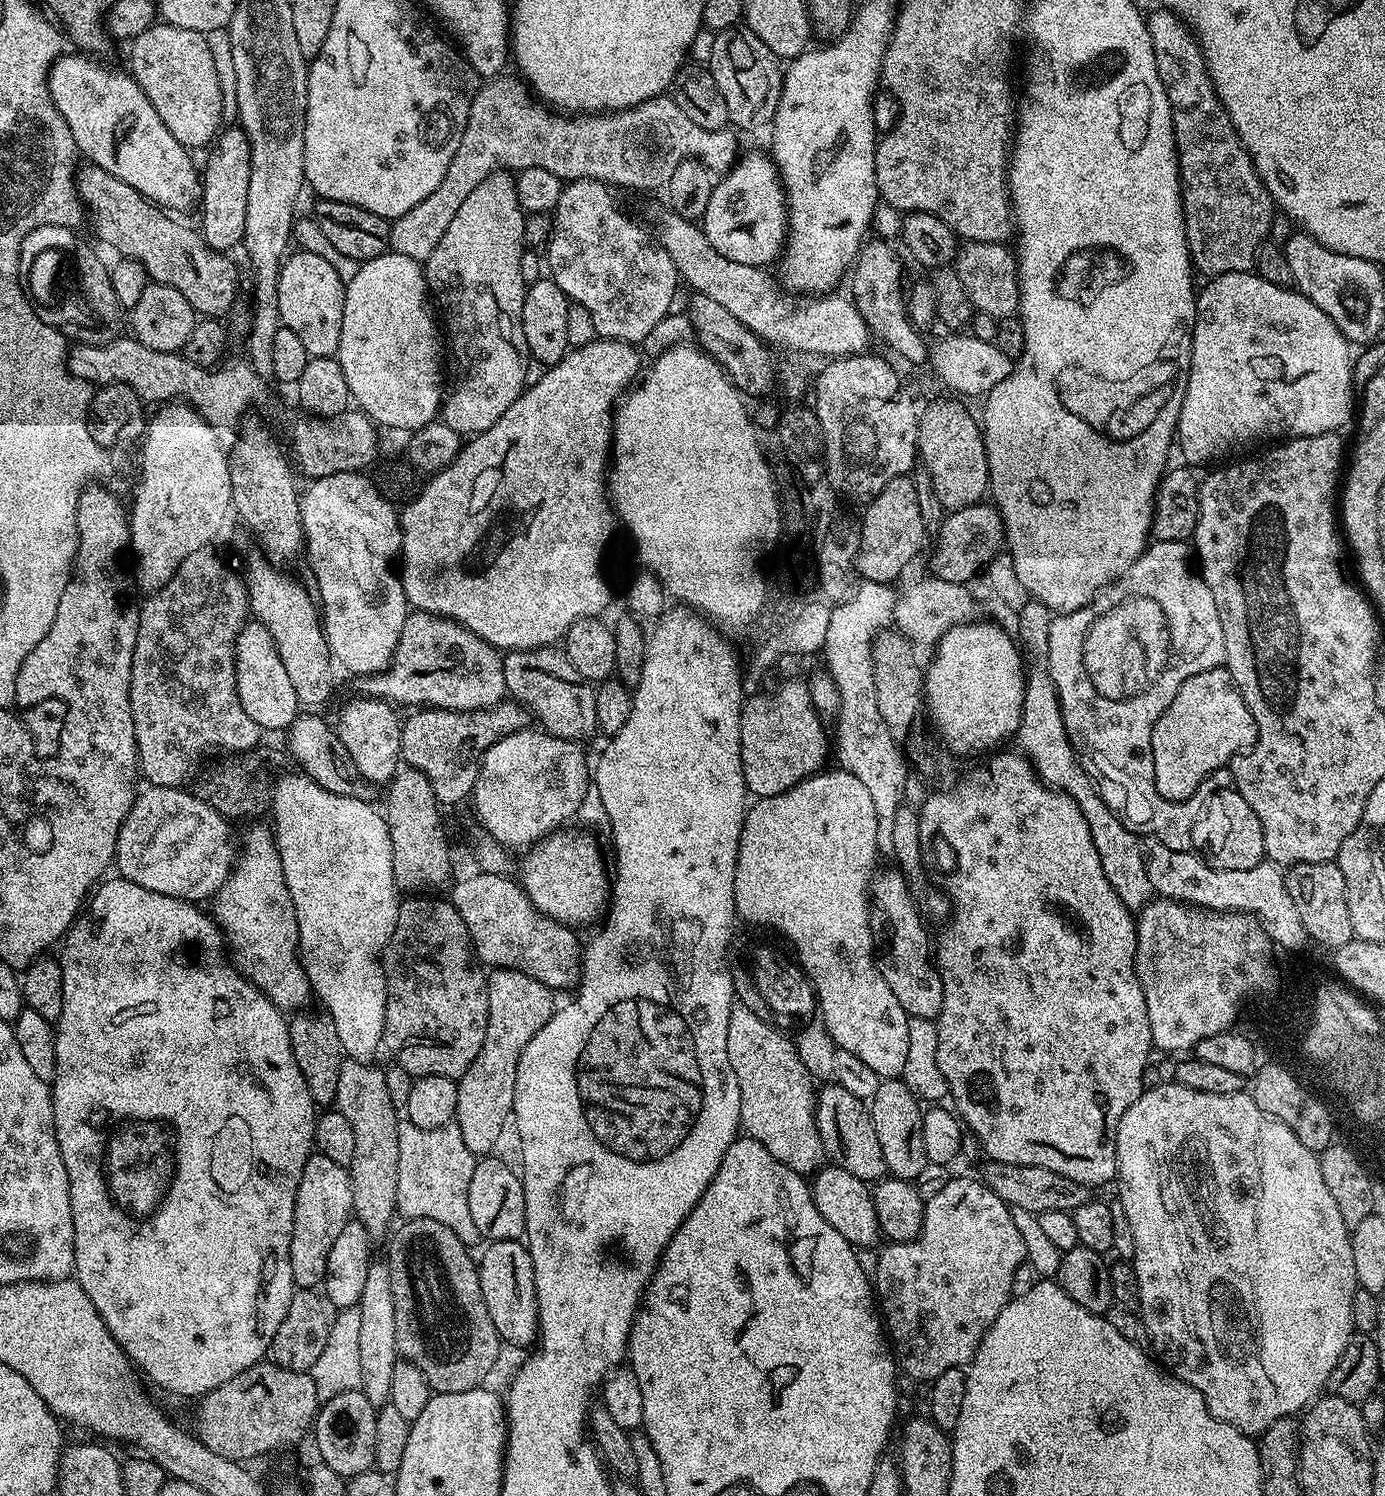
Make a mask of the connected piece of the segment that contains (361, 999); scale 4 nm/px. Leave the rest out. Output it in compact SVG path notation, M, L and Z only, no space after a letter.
M298 772L273 785L272 832L282 858L288 900L299 932L297 948L311 993L322 1002L334 1022L343 1053L351 1060L371 1063L381 1049L385 1028L388 982L383 951L397 925L400 892L392 868L392 840L385 815L369 801L330 794Z

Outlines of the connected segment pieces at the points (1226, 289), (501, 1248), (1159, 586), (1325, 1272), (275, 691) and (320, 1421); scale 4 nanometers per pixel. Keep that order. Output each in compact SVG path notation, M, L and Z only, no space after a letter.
M1255 271L1250 272L1227 272L1221 276L1211 277L1207 281L1205 288L1199 289L1196 298L1196 321L1192 327L1192 353L1190 354L1190 374L1186 382L1186 398L1182 398L1182 410L1180 417L1176 423L1176 440L1178 441L1178 452L1184 455L1183 463L1188 466L1197 466L1196 464L1208 464L1207 466L1215 465L1217 462L1223 461L1225 458L1232 458L1239 448L1244 448L1247 444L1256 444L1259 440L1272 440L1268 442L1280 442L1285 438L1295 438L1298 436L1313 436L1314 434L1326 434L1327 432L1339 433L1340 427L1347 422L1348 419L1353 419L1354 404L1352 408L1352 352L1354 352L1353 345L1348 343L1348 340L1340 331L1338 326L1334 326L1334 322L1330 322L1330 318L1326 318L1326 314L1322 314L1322 310L1318 310L1318 306L1314 306L1314 302L1310 302L1310 298L1306 298L1301 292L1296 291L1295 287L1279 288L1274 286L1274 282L1266 282L1266 278L1262 278Z
M494 1240L478 1256L478 1282L482 1286L482 1302L490 1310L490 1322L505 1345L531 1349L540 1334L538 1298L534 1286L534 1266L528 1253L527 1243L520 1240Z
M1156 540L1149 543L1145 547L1143 554L1126 571L1119 573L1115 580L1099 589L1096 597L1089 604L1073 612L1062 612L1053 615L1050 622L1050 642L1052 643L1050 649L1050 671L1052 673L1052 681L1056 687L1056 693L1060 699L1062 722L1066 726L1066 734L1072 739L1072 746L1076 749L1076 756L1079 758L1080 765L1082 765L1085 772L1097 781L1105 780L1108 783L1099 785L1100 797L1106 802L1106 806L1110 806L1112 813L1137 836L1162 842L1162 846L1170 846L1170 850L1189 851L1192 848L1192 831L1198 822L1198 818L1206 810L1210 798L1214 798L1214 794L1218 794L1223 788L1233 787L1231 775L1217 774L1202 781L1198 786L1198 790L1188 800L1167 800L1162 798L1162 794L1158 794L1158 786L1154 786L1154 754L1150 746L1154 722L1158 722L1158 718L1164 713L1166 706L1170 706L1170 702L1174 702L1174 694L1178 694L1178 690L1182 686L1182 682L1186 682L1186 678L1190 678L1194 674L1202 674L1202 670L1219 668L1226 660L1224 639L1222 638L1222 622L1218 622L1218 606L1214 606L1214 597L1210 594L1210 586L1206 586L1206 582L1194 567L1189 545L1183 540L1178 542Z
M1169 1082L1169 1084L1160 1084L1157 1088L1145 1087L1144 1091L1140 1093L1140 1097L1130 1106L1130 1110L1126 1110L1126 1114L1122 1114L1116 1131L1116 1180L1118 1185L1120 1184L1118 1202L1122 1206L1122 1210L1126 1210L1126 1219L1129 1220L1130 1230L1134 1234L1134 1254L1130 1263L1138 1278L1138 1298L1140 1299L1138 1313L1148 1331L1150 1348L1155 1359L1163 1364L1169 1372L1182 1378L1182 1382L1190 1382L1190 1386L1194 1386L1194 1390L1198 1390L1198 1394L1204 1396L1206 1406L1210 1410L1210 1414L1214 1414L1214 1418L1242 1430L1253 1438L1259 1437L1272 1423L1281 1420L1283 1416L1295 1417L1301 1410L1307 1409L1325 1391L1334 1366L1338 1366L1338 1358L1342 1358L1342 1350L1346 1350L1349 1340L1354 1335L1352 1303L1354 1302L1354 1294L1358 1291L1356 1275L1354 1274L1354 1254L1352 1253L1350 1229L1346 1222L1342 1222L1342 1214L1338 1214L1338 1206L1334 1203L1334 1197L1330 1195L1330 1189L1326 1186L1326 1182L1322 1182L1322 1170L1317 1153L1310 1151L1306 1146L1302 1146L1302 1142L1298 1142L1298 1138L1294 1134L1294 1130L1290 1130L1290 1126L1286 1126L1281 1120L1275 1120L1273 1116L1268 1116L1262 1110L1258 1110L1258 1102L1254 1102L1254 1098L1247 1091L1235 1092L1234 1094L1206 1094L1202 1090L1190 1090L1190 1086Z
M254 618L249 619L236 639L236 689L242 702L242 710L262 730L283 733L296 720L302 705L294 694L294 686L282 666L278 646L270 638L270 630L259 624Z
M360 1388L346 1390L334 1398L321 1403L314 1421L316 1448L320 1451L319 1463L330 1466L334 1474L351 1478L363 1472L373 1471L374 1458L374 1422L377 1407L374 1407Z

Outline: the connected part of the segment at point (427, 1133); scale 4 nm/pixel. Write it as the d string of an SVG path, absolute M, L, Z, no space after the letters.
M406 1118L398 1122L397 1213L403 1219L433 1218L474 1248L482 1237L471 1217L469 1186L477 1157L466 1146L455 1121L435 1130L421 1130Z

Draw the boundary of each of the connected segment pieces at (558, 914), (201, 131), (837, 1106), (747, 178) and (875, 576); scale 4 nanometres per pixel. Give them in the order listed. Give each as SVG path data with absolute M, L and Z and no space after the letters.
M568 831L553 832L521 855L518 883L542 915L569 926L595 925L605 915L610 900L610 868L604 865L600 844L591 831Z
M157 22L142 30L138 38L131 40L129 48L132 48L128 52L129 65L127 64L130 75L138 82L142 94L150 98L150 106L154 106L158 118L162 118L162 126L166 126L166 130L170 130L170 134L178 138L182 147L189 150L204 147L207 149L220 135L224 120L222 88L219 85L218 73L214 66L213 55L207 46L205 33Z
M828 1082L817 1091L815 1114L825 1157L833 1165L867 1182L885 1179L886 1158L882 1158L882 1145L878 1143L878 1133L874 1131L872 1114L865 1101L854 1098L841 1084Z
M748 152L713 183L710 202L702 217L702 227L710 246L742 266L764 268L784 251L788 235L788 203L784 201L784 185L771 155Z
M911 475L886 482L883 490L867 501L865 508L868 509L860 520L860 549L856 551L855 571L860 571L860 580L891 585L898 580L902 566L921 555L920 547L926 542Z

